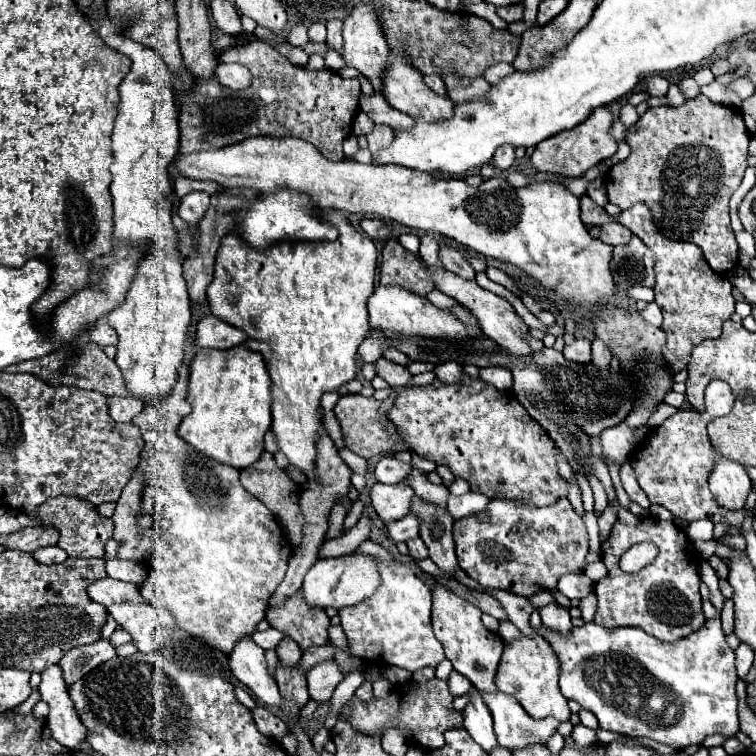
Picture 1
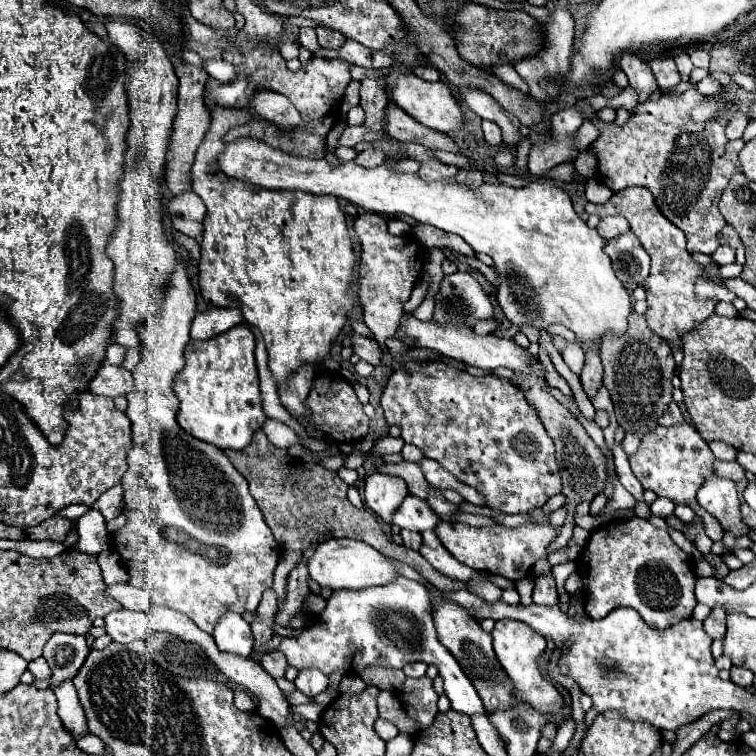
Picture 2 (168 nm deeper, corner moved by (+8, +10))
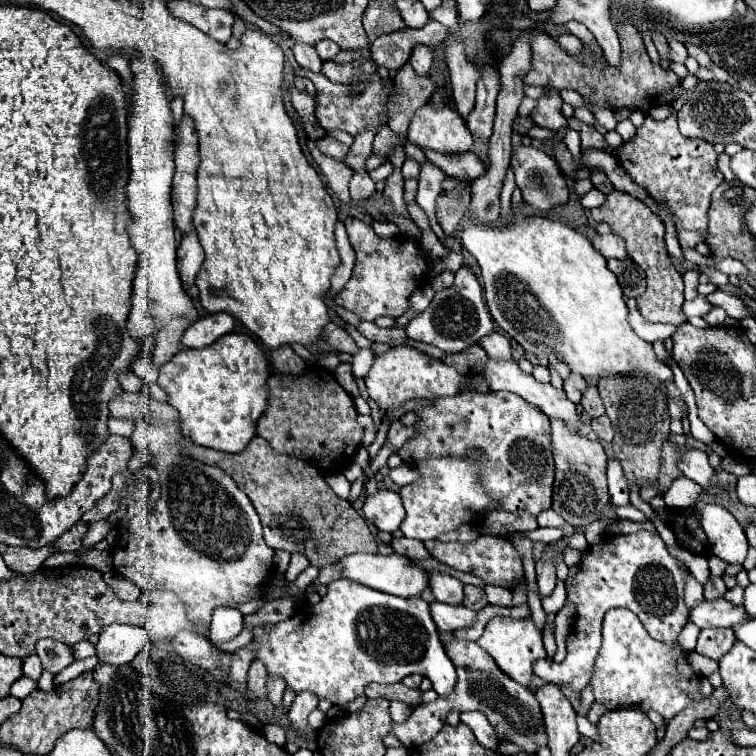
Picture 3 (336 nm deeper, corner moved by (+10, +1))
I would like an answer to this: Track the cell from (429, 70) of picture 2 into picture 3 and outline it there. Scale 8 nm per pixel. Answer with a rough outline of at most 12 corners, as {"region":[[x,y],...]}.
{"region":[[416,45],[410,65],[416,75],[428,77],[432,65],[432,51]]}

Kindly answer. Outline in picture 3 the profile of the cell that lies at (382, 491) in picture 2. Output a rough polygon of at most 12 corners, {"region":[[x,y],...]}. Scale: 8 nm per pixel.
{"region":[[388,489],[368,495],[368,521],[394,533],[406,515],[400,495]]}

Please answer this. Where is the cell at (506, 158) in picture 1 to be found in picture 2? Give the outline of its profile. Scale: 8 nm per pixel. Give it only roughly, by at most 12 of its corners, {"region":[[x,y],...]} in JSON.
{"region":[[482,120],[482,130],[486,142],[492,146],[502,144],[500,128]]}

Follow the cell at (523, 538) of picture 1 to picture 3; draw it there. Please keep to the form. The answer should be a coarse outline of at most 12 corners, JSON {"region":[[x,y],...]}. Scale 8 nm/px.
{"region":[[506,537],[426,541],[440,563],[512,589],[524,575]]}

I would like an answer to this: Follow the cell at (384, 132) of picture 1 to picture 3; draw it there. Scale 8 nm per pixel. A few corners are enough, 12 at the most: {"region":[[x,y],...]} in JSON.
{"region":[[368,171],[354,173],[350,181],[352,201],[370,197],[376,183]]}

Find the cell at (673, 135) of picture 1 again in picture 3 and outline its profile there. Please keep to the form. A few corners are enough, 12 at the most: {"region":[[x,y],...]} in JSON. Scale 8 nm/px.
{"region":[[576,117],[582,149],[614,155],[672,217],[682,249],[708,237],[718,153],[646,117],[610,149]]}

